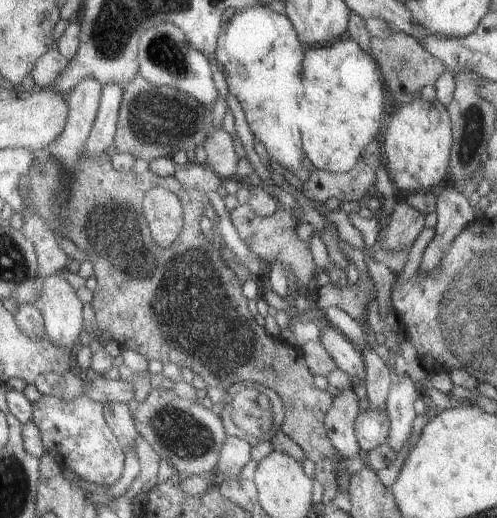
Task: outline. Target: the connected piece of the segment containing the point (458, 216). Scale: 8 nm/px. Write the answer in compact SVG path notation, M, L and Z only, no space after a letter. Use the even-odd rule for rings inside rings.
M447 183L445 190L441 190L436 195L434 212L437 218L433 228L435 236L428 242L417 270L429 272L429 270L437 268L437 264L441 264L441 258L449 250L453 238L469 222L473 222L474 216L467 201L468 199L461 192L453 189L453 186L449 183Z

